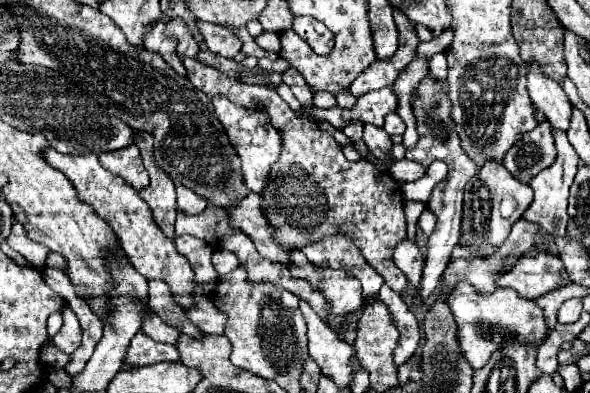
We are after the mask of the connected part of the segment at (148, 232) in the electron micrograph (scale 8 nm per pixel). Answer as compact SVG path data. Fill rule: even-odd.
M48 147L48 151L44 151L44 157L48 159L48 163L60 169L68 179L72 179L80 199L84 199L84 203L88 203L94 209L94 213L112 227L134 269L146 279L160 279L168 283L176 303L184 309L192 307L192 287L196 287L192 267L184 257L180 257L174 243L170 239L164 239L164 233L156 227L152 211L148 211L148 205L142 201L142 197L122 177L104 169L98 163L96 155L76 157L76 155L58 153L56 149Z

